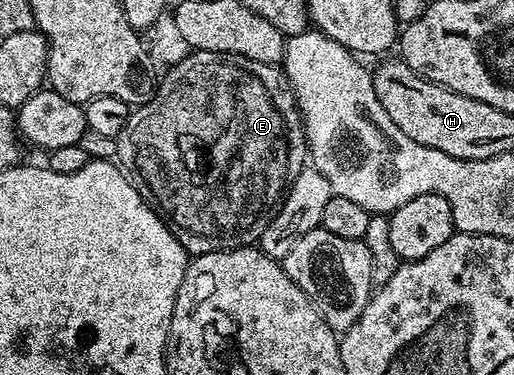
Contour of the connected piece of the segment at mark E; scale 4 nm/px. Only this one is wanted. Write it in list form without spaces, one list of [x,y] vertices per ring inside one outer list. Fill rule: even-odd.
[[[189,50],[184,60],[178,61],[177,64],[165,70],[162,77],[164,80],[161,83],[159,80],[152,100],[139,104],[131,112],[120,135],[114,139],[117,155],[115,158],[119,166],[135,180],[142,198],[155,211],[156,216],[167,225],[170,233],[174,233],[174,237],[184,246],[189,256],[195,257],[215,251],[229,251],[235,247],[253,246],[266,229],[266,225],[272,220],[274,212],[279,208],[289,183],[295,181],[308,159],[308,138],[304,135],[304,124],[300,121],[300,111],[296,107],[296,98],[290,81],[275,63],[250,61],[241,55],[231,55],[221,51],[194,50]]]

